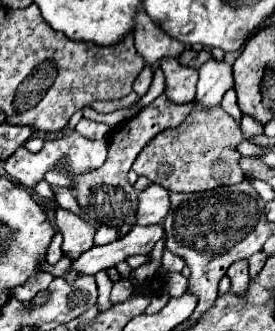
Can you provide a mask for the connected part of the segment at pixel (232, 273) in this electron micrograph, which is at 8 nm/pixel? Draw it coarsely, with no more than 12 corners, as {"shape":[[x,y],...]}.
{"shape":[[247,260],[229,266],[233,294],[245,292],[249,282]]}

